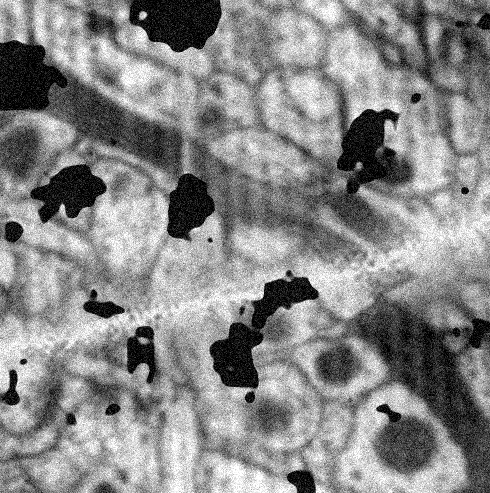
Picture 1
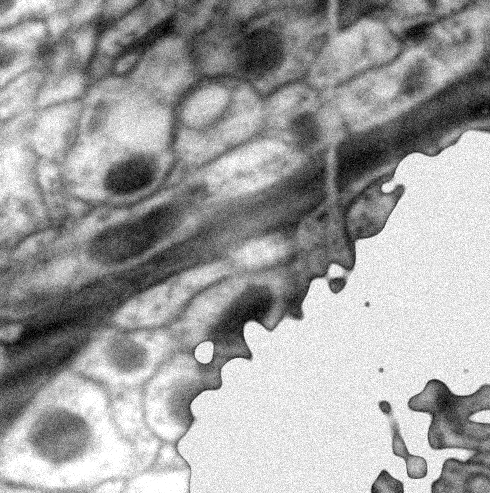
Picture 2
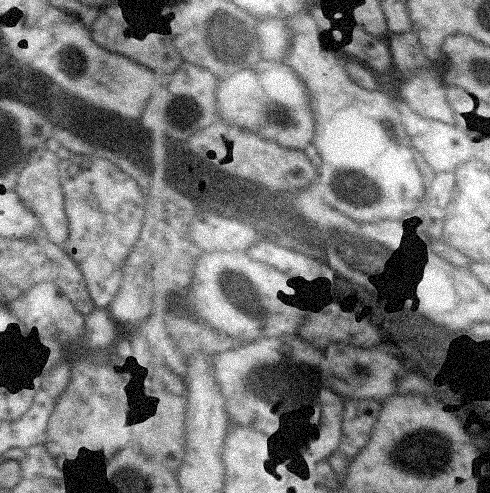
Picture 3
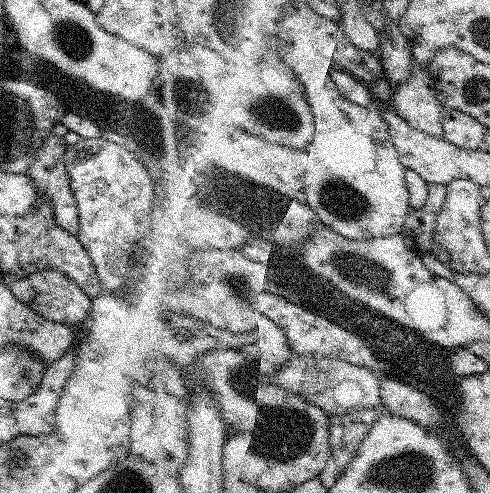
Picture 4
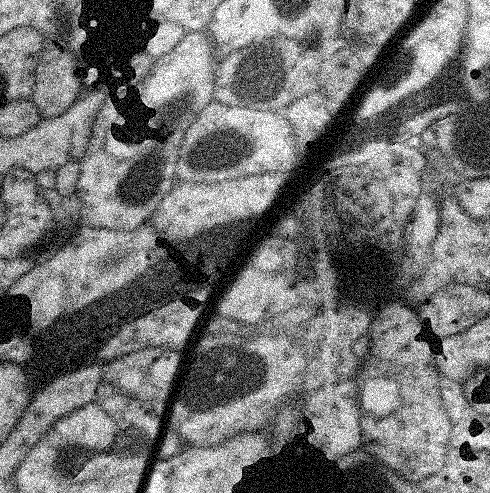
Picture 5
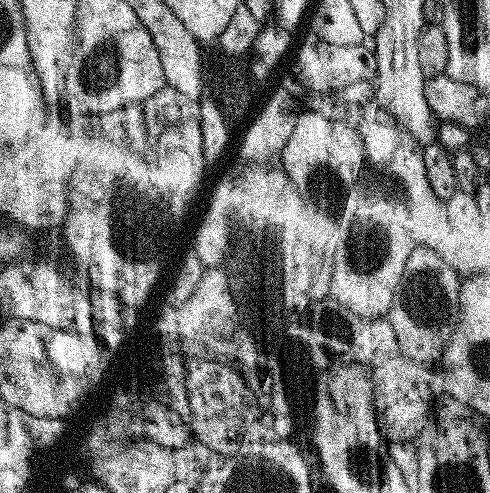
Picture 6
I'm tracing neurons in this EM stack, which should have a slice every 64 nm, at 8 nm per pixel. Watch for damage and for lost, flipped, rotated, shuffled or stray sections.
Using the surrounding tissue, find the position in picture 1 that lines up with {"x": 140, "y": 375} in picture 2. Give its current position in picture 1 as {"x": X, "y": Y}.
{"x": 322, "y": 385}

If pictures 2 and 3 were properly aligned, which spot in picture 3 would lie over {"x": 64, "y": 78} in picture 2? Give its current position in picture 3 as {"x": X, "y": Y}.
{"x": 424, "y": 94}

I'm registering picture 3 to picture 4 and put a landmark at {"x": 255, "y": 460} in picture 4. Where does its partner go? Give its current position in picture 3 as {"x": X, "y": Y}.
{"x": 265, "y": 412}

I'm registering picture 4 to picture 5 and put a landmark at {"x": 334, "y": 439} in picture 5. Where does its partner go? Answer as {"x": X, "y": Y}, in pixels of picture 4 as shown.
{"x": 155, "y": 446}

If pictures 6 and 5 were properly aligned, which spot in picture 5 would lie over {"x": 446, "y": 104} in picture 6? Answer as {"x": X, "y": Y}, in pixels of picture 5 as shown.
{"x": 62, "y": 88}

